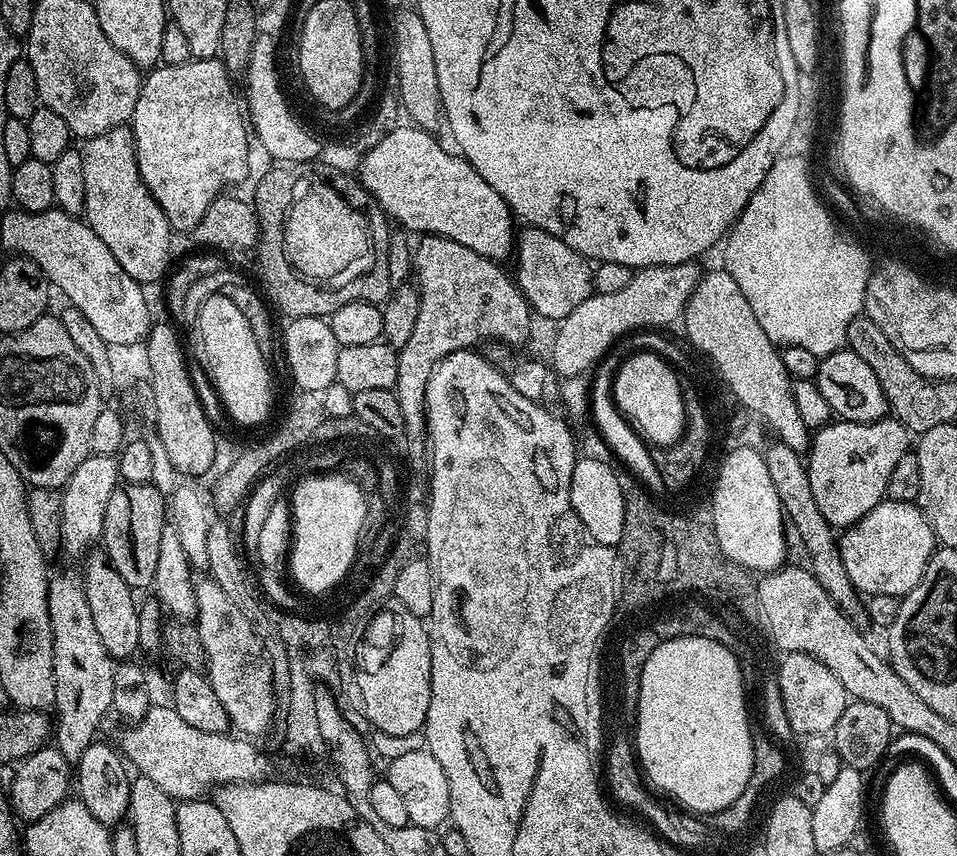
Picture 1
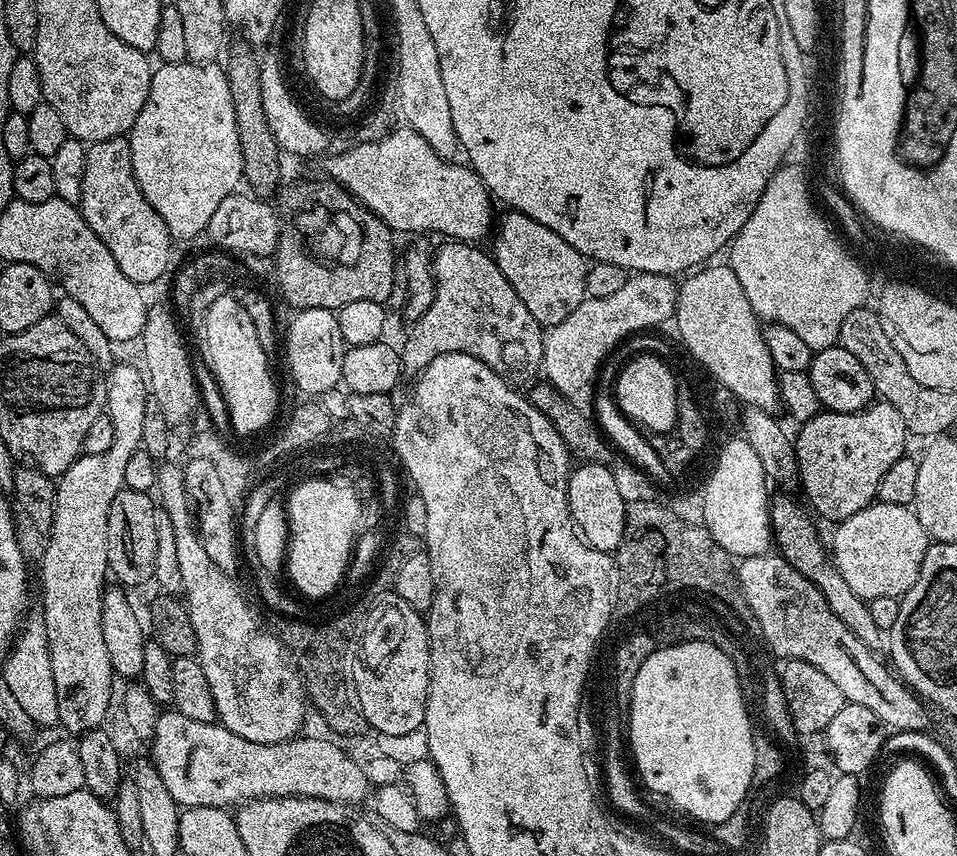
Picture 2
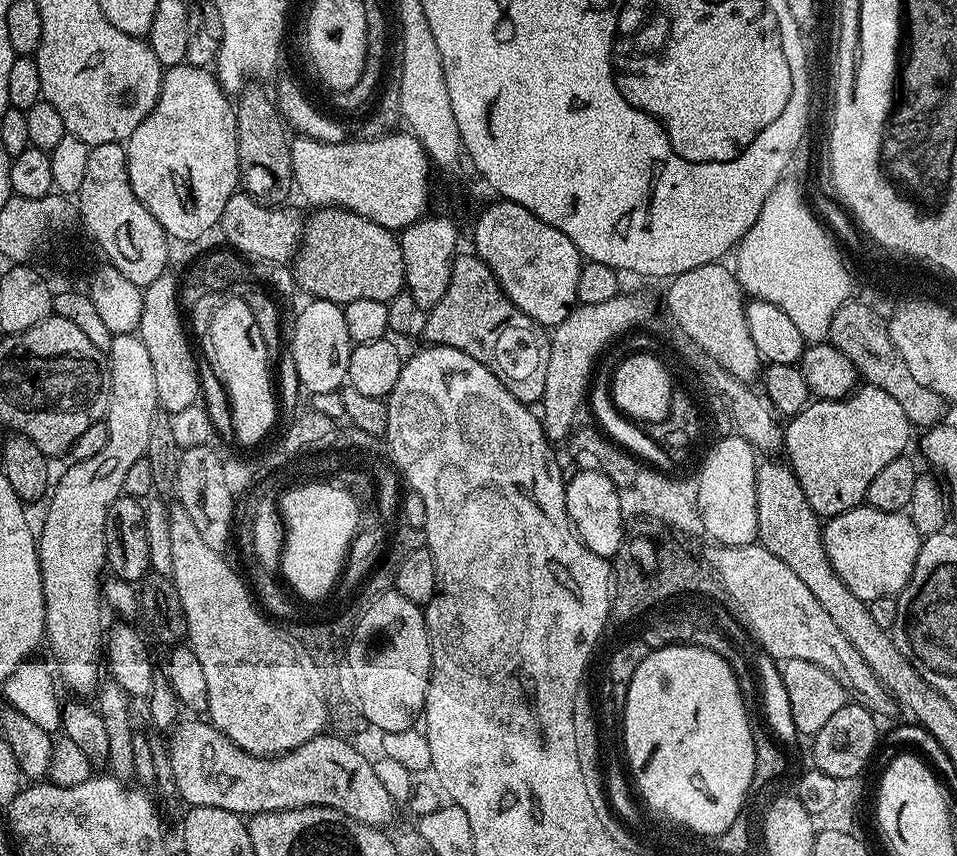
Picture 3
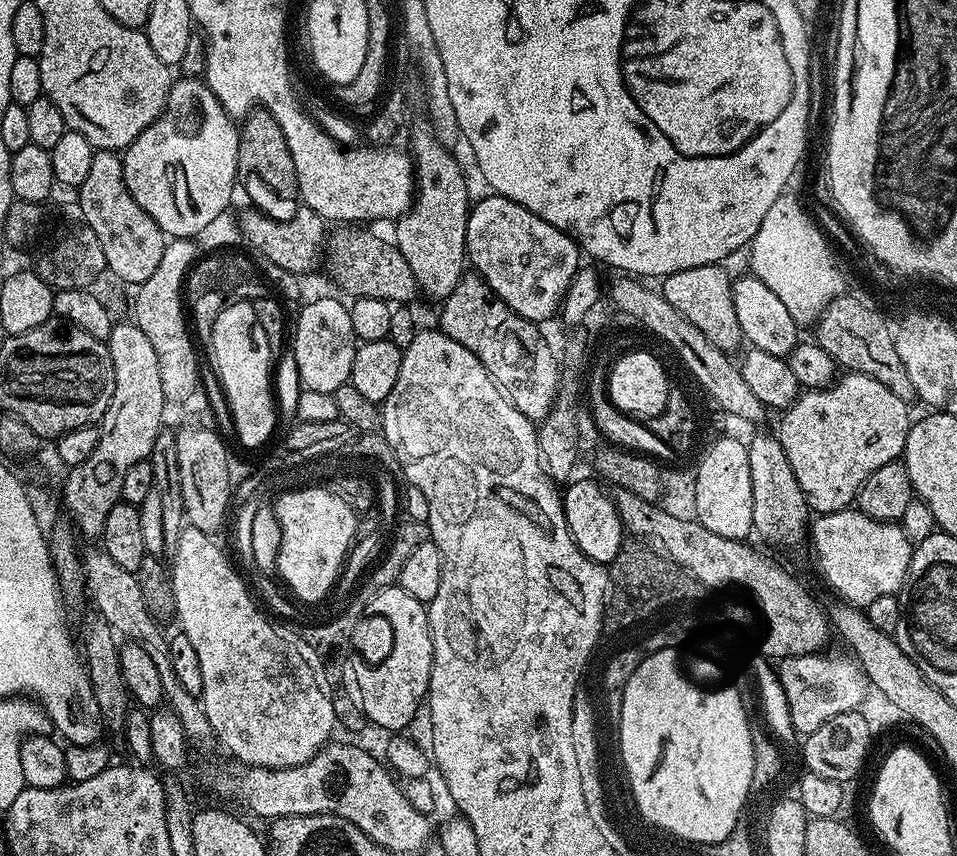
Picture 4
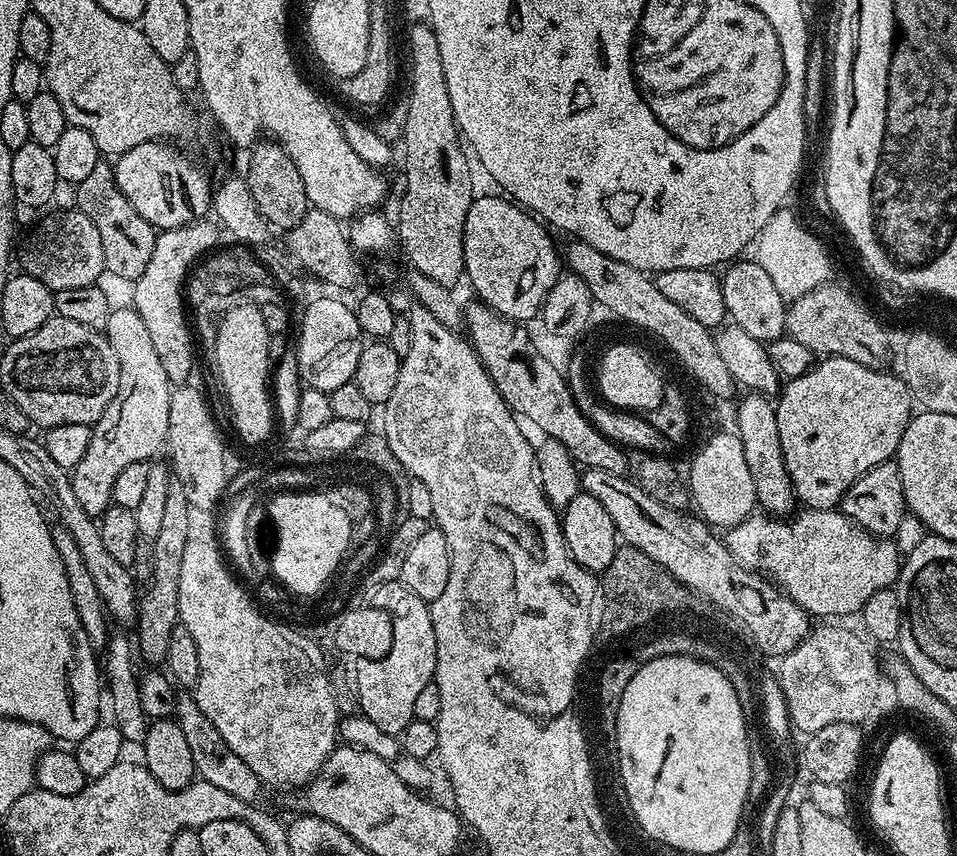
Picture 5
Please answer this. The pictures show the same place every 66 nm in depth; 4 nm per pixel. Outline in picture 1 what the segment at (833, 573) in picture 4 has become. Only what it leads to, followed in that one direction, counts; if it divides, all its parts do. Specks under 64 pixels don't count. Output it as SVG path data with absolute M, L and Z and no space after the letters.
M887 498L866 518L843 529L839 537L842 564L856 591L865 597L890 594L904 597L923 578L932 553L938 547L930 522L913 502L894 502Z

